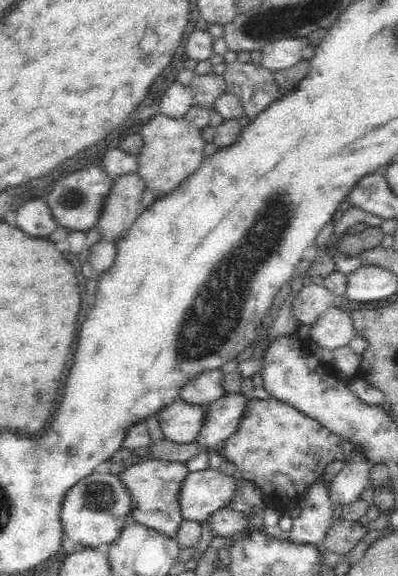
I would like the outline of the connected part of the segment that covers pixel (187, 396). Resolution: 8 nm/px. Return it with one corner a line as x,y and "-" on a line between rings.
211,368
201,372
191,380
179,398
190,404
209,405
215,400
226,396
226,383
221,368

